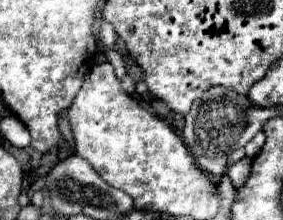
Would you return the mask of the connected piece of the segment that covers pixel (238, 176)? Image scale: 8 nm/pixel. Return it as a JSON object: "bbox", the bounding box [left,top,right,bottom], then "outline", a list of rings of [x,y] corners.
{"bbox":[228,157,252,187],"outline":[[[244,157],[244,159],[240,159],[228,167],[228,177],[234,183],[234,187],[240,187],[248,179],[250,165],[252,165],[252,157]]]}

